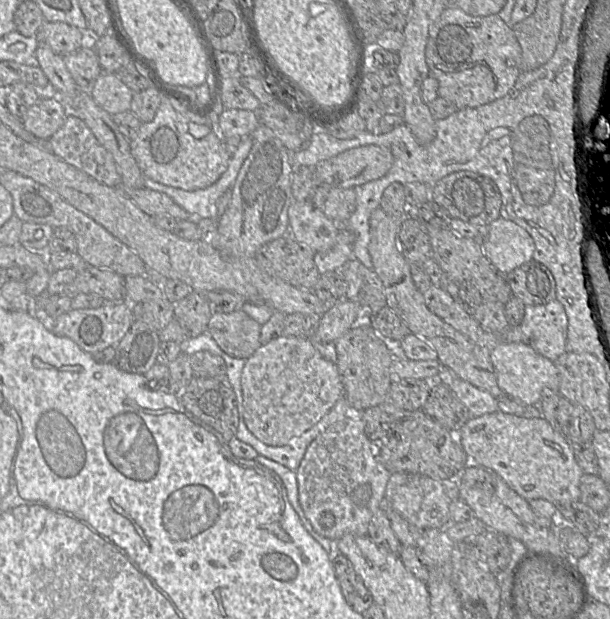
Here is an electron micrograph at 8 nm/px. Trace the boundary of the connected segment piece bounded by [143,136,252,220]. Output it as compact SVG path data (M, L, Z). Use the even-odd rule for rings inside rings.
M251 136L243 137L236 152L231 156L225 173L216 183L207 188L185 191L180 188L160 184L146 177L144 177L143 185L147 189L165 193L193 218L218 220L217 201L228 189L233 187L251 147Z

